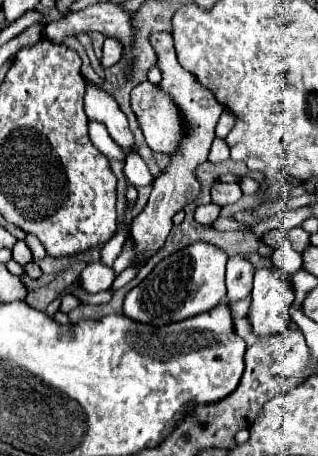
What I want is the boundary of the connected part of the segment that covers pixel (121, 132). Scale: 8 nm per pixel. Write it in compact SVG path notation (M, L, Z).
M87 84L87 94L85 94L85 112L89 120L99 120L107 126L111 138L115 140L117 146L125 152L125 156L137 152L135 138L127 126L125 114L119 110L119 104L109 96L105 90Z

